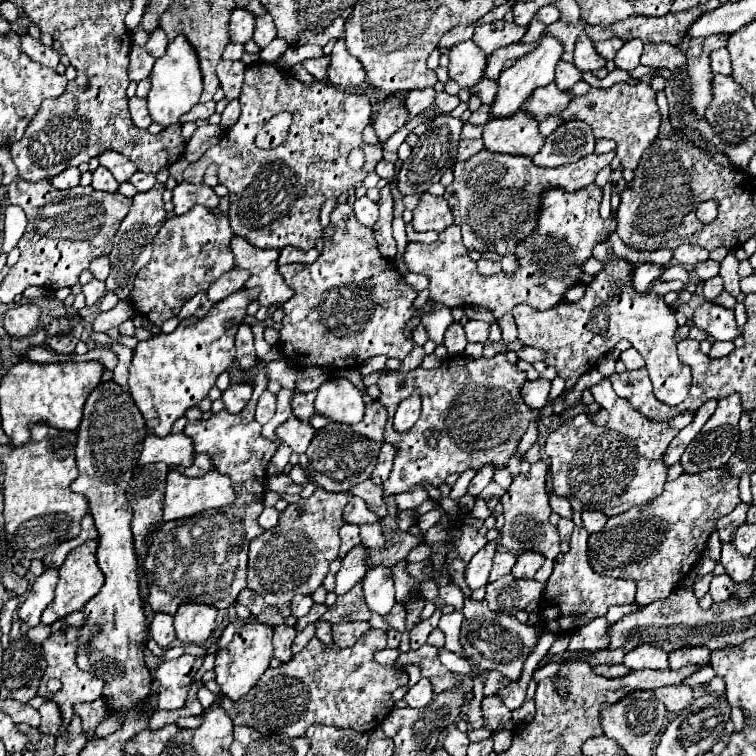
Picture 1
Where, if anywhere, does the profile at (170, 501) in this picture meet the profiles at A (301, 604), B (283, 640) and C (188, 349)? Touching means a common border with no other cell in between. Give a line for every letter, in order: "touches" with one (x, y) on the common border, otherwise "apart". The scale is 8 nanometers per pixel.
A: apart
B: apart
C: apart

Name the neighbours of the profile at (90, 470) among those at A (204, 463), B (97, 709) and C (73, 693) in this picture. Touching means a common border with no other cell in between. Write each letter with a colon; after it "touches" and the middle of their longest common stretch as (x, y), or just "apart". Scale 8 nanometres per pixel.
A: apart
B: touches (108, 703)
C: touches (87, 670)

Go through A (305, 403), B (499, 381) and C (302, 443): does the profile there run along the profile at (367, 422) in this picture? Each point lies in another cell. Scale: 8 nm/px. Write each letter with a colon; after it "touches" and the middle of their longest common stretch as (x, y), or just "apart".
A: apart
B: touches (387, 418)
C: apart

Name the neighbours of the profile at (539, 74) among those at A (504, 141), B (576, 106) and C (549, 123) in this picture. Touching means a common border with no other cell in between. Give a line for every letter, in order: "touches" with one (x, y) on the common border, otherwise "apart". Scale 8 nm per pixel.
A: touches (505, 116)
B: apart
C: apart

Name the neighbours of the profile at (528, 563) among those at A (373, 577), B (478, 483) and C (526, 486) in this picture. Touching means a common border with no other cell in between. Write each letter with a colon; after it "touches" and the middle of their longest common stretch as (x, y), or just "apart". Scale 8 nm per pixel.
A: apart
B: apart
C: touches (534, 550)

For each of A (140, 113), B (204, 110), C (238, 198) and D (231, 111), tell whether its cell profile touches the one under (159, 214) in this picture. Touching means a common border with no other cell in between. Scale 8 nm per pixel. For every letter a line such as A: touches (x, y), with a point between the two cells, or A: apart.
A: apart
B: apart
C: apart
D: apart

